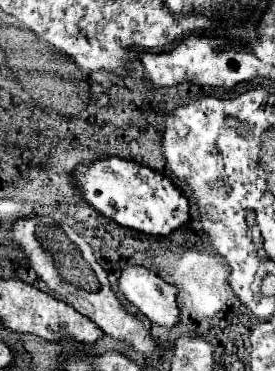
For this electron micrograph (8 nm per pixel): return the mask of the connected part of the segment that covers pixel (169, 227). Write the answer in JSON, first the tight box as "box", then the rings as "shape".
{"box":[76,157,190,235],"shape":[[[106,157],[90,165],[76,167],[78,193],[104,217],[116,221],[122,227],[130,227],[148,235],[170,235],[190,223],[190,205],[184,193],[162,173],[138,165],[134,161]]]}

